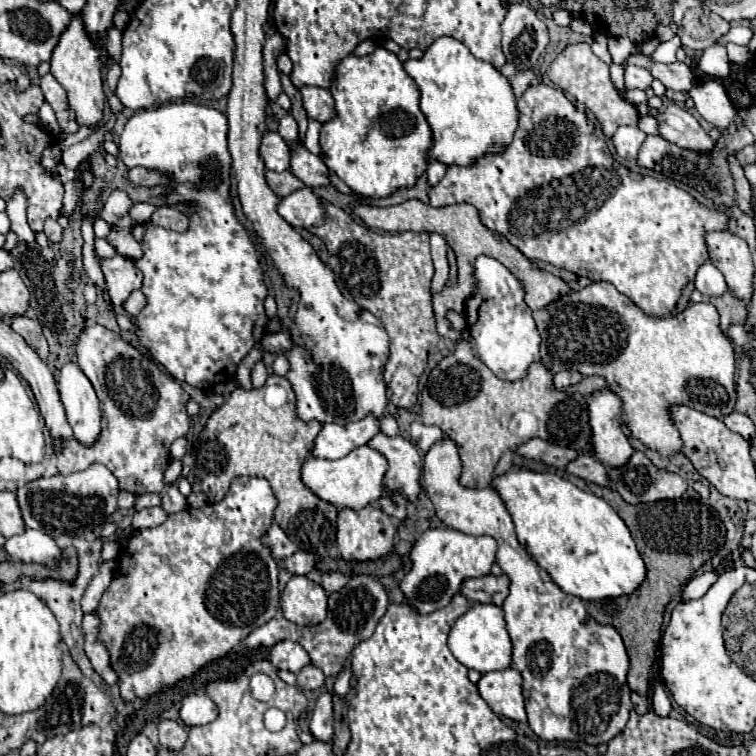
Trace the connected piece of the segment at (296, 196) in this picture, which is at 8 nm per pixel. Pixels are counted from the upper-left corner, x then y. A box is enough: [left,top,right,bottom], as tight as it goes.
[276,187,324,227]

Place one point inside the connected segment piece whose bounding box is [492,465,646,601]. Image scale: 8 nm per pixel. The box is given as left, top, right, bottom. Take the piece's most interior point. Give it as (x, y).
(577, 538)

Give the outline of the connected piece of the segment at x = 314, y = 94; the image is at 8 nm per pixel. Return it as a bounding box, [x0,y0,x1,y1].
[300,87,334,123]

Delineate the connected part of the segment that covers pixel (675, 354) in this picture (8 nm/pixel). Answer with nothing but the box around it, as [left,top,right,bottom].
[532,283,734,455]

